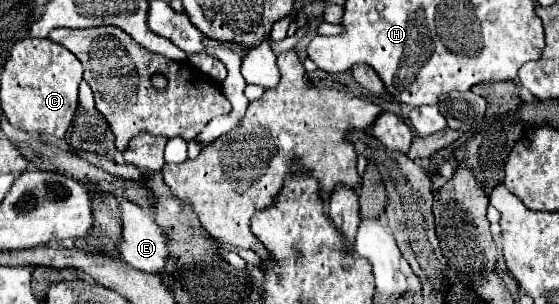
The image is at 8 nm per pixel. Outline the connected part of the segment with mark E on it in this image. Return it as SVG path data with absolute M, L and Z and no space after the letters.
M121 203L121 219L123 219L123 239L119 249L125 251L125 261L145 273L159 275L169 259L169 237L155 223L149 213L143 213L135 203Z

